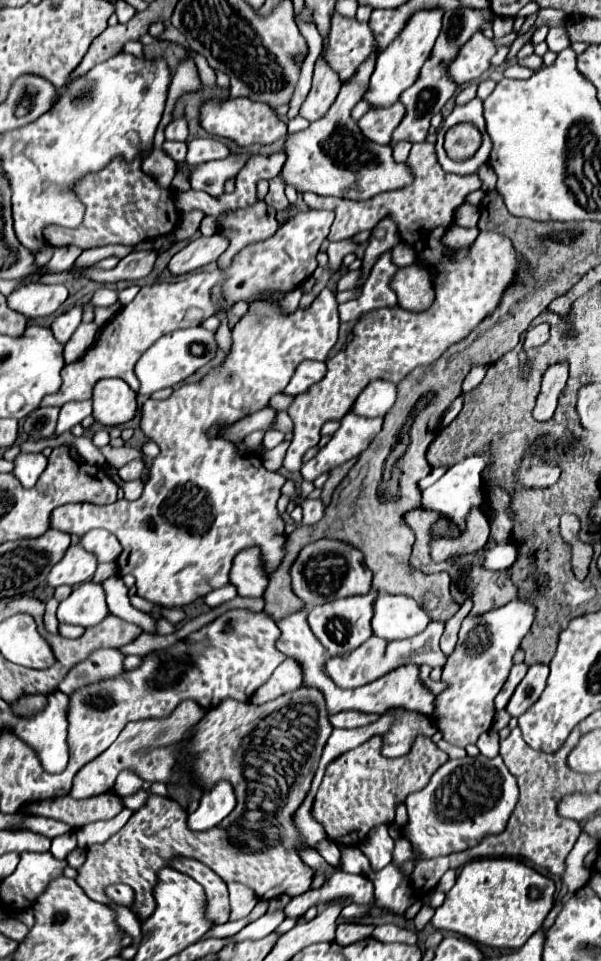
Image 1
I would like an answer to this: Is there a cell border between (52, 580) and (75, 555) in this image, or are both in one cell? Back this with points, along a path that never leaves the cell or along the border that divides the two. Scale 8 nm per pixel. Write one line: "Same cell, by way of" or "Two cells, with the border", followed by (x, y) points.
Same cell, by way of (53, 578)

